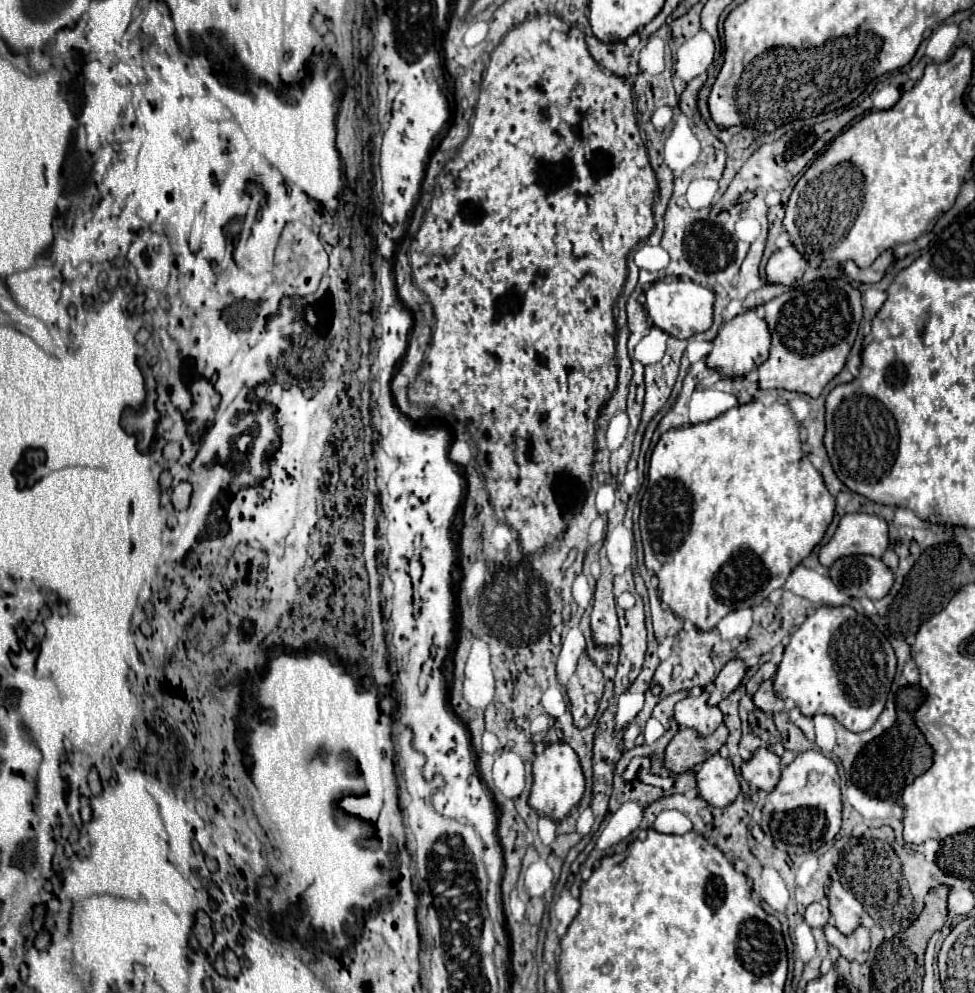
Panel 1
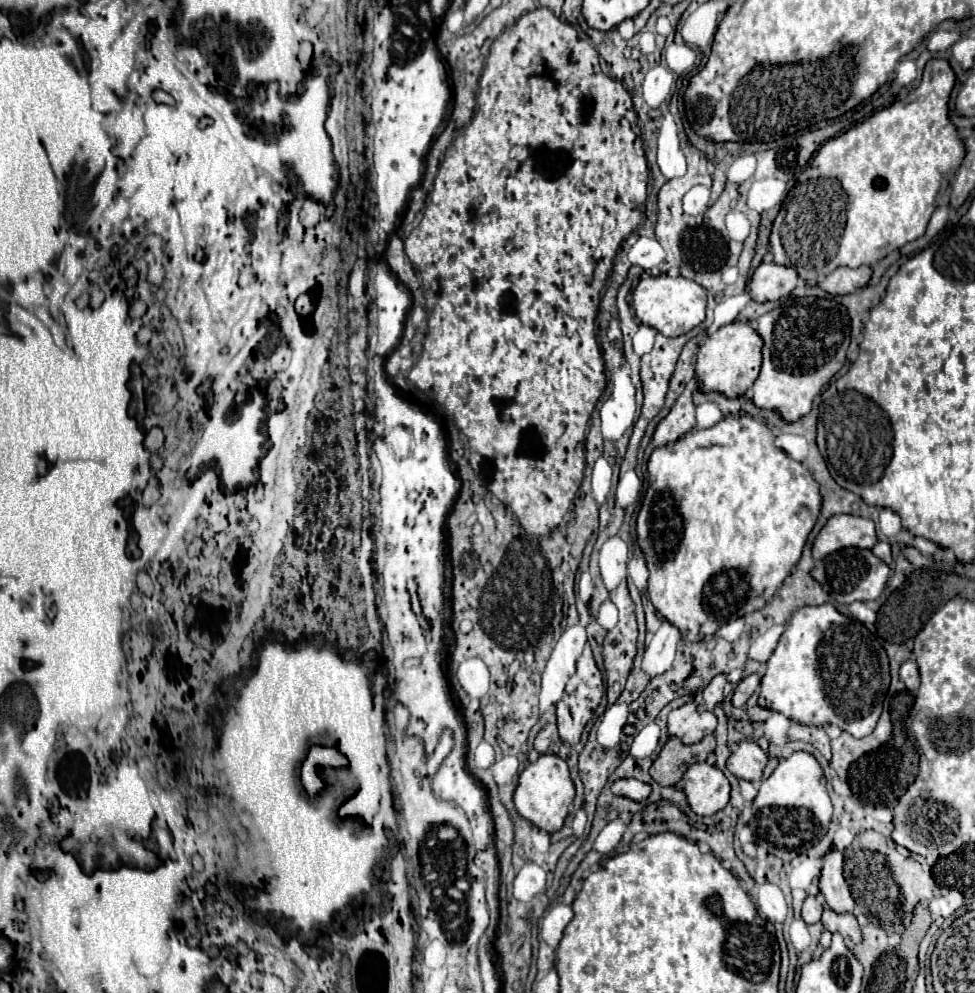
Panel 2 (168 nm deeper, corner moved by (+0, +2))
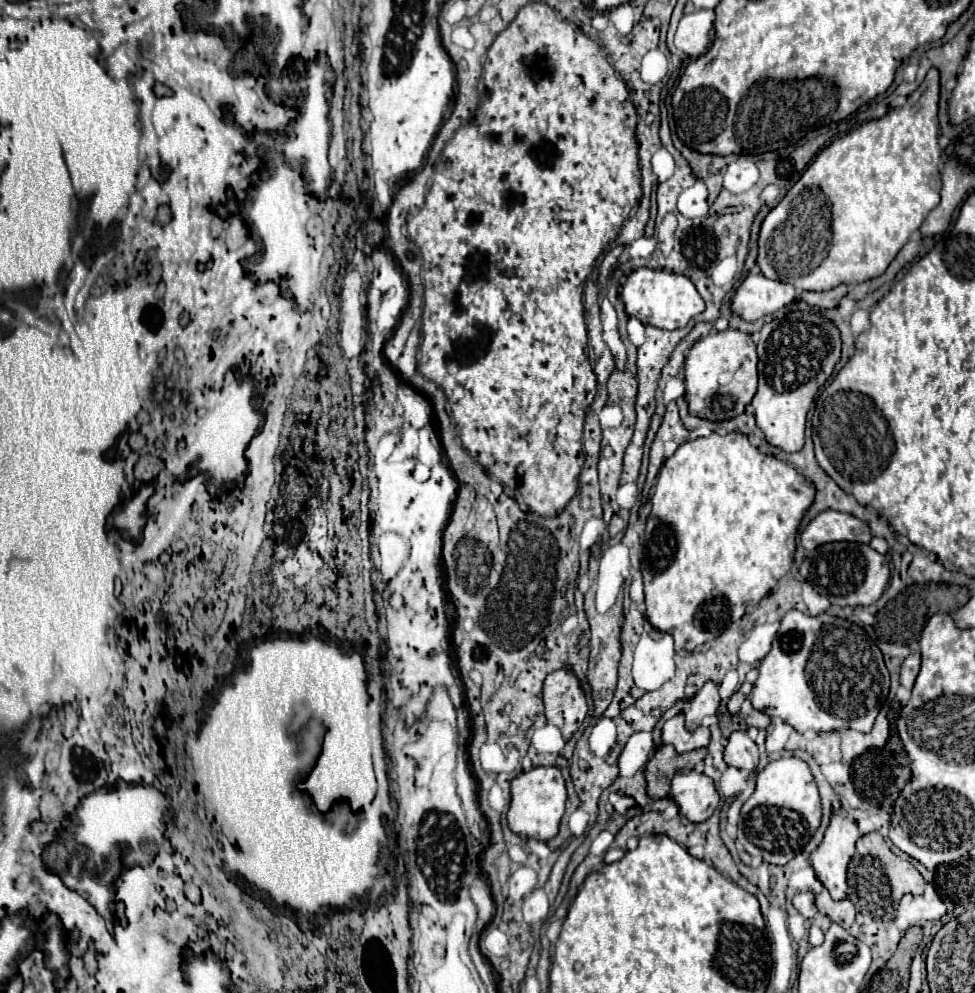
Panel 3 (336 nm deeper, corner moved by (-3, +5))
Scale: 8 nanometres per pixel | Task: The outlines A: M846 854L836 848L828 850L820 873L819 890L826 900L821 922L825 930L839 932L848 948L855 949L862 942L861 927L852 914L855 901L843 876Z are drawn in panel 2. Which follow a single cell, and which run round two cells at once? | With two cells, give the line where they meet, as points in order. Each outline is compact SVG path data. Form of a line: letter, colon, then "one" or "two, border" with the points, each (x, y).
A: two, border (824, 905), (826, 904), (838, 912), (849, 911), (851, 913)

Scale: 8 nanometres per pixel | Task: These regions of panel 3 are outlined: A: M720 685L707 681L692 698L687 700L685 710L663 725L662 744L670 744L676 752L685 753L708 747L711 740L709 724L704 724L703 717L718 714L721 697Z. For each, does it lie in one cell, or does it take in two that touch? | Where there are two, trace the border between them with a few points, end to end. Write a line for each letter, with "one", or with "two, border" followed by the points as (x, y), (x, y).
A: two, border (684, 712), (684, 724), (689, 729), (693, 730), (699, 725), (704, 724)

